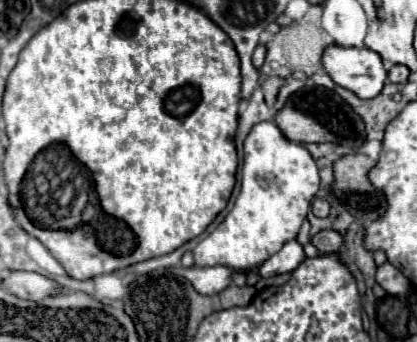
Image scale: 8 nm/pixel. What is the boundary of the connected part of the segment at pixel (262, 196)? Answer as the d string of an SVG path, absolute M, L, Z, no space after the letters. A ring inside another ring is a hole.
M257 123L251 133L245 139L245 157L243 157L243 179L241 179L241 193L235 201L229 215L223 219L223 223L217 225L213 233L209 233L199 245L193 249L195 265L197 267L213 267L213 265L227 265L233 269L249 269L249 285L257 283L257 275L253 269L261 265L265 259L269 259L273 253L277 253L289 239L295 239L307 211L311 207L311 199L315 197L319 189L319 173L317 165L311 157L311 153L301 145L293 143L283 137L279 127L275 123Z

